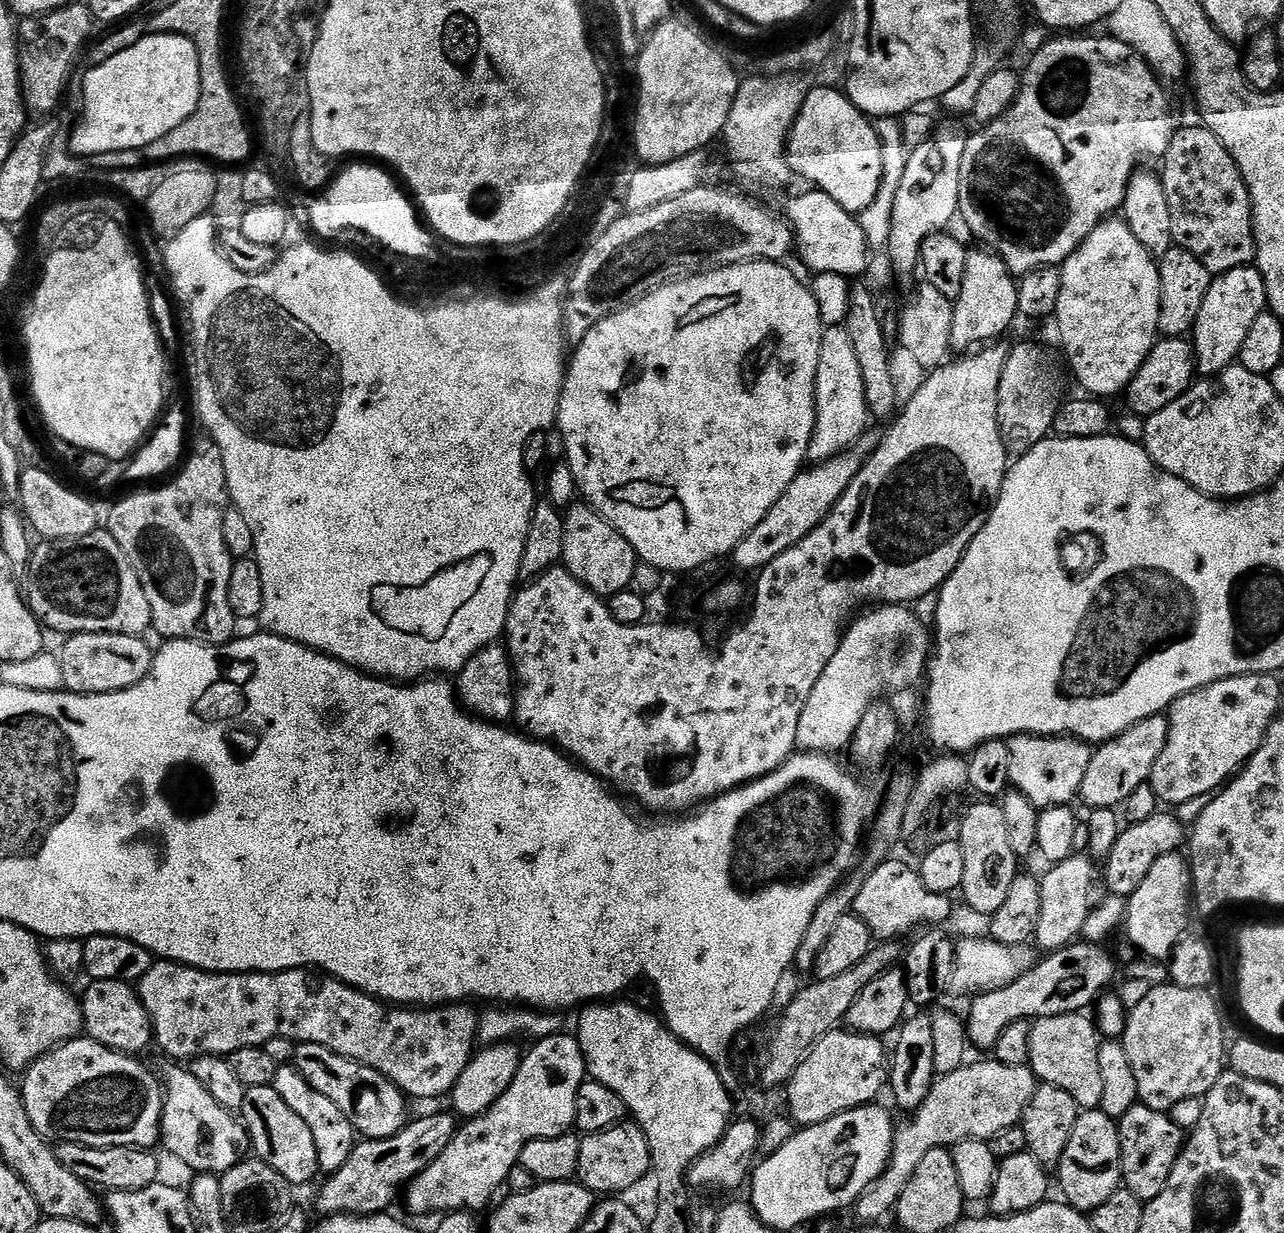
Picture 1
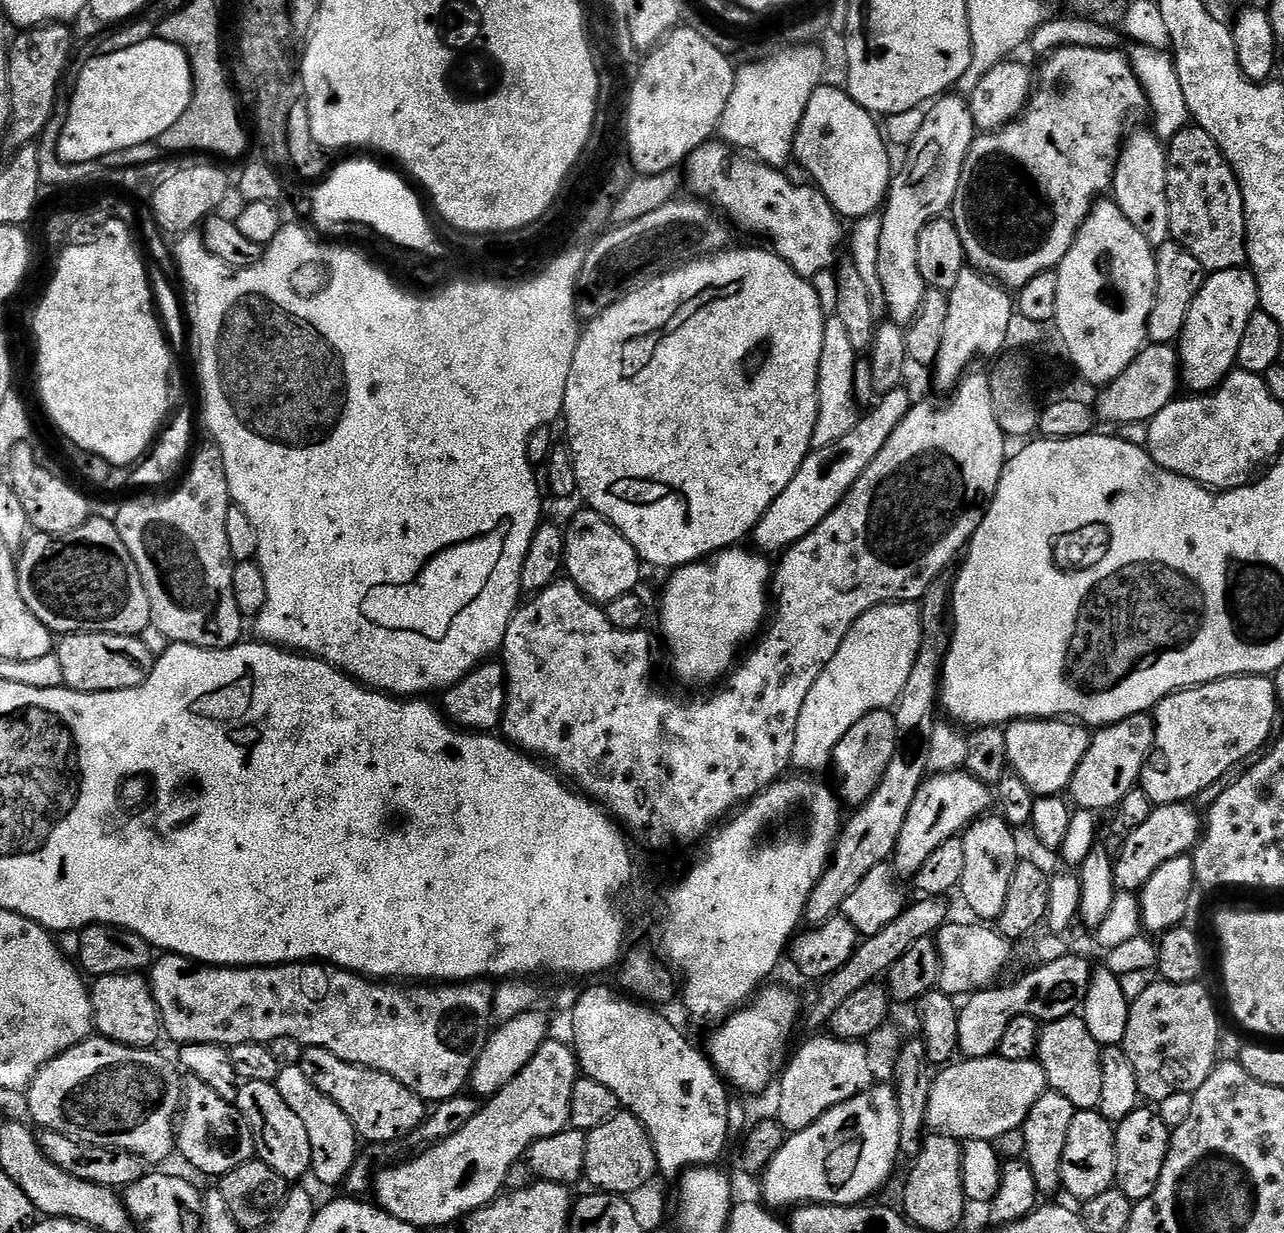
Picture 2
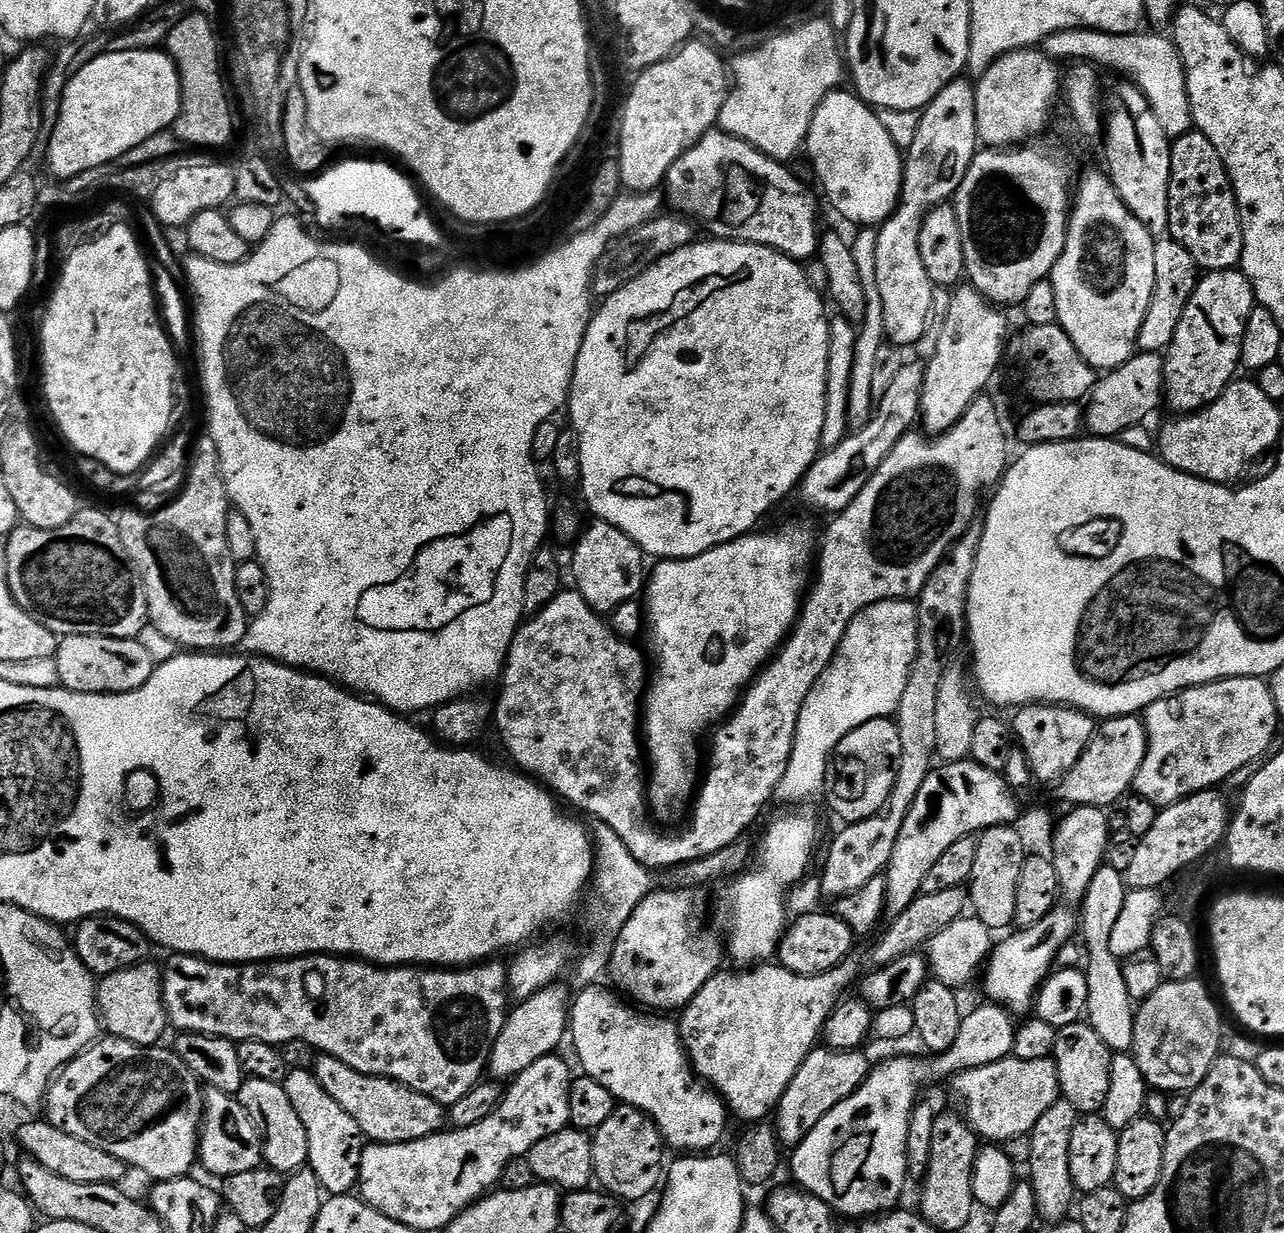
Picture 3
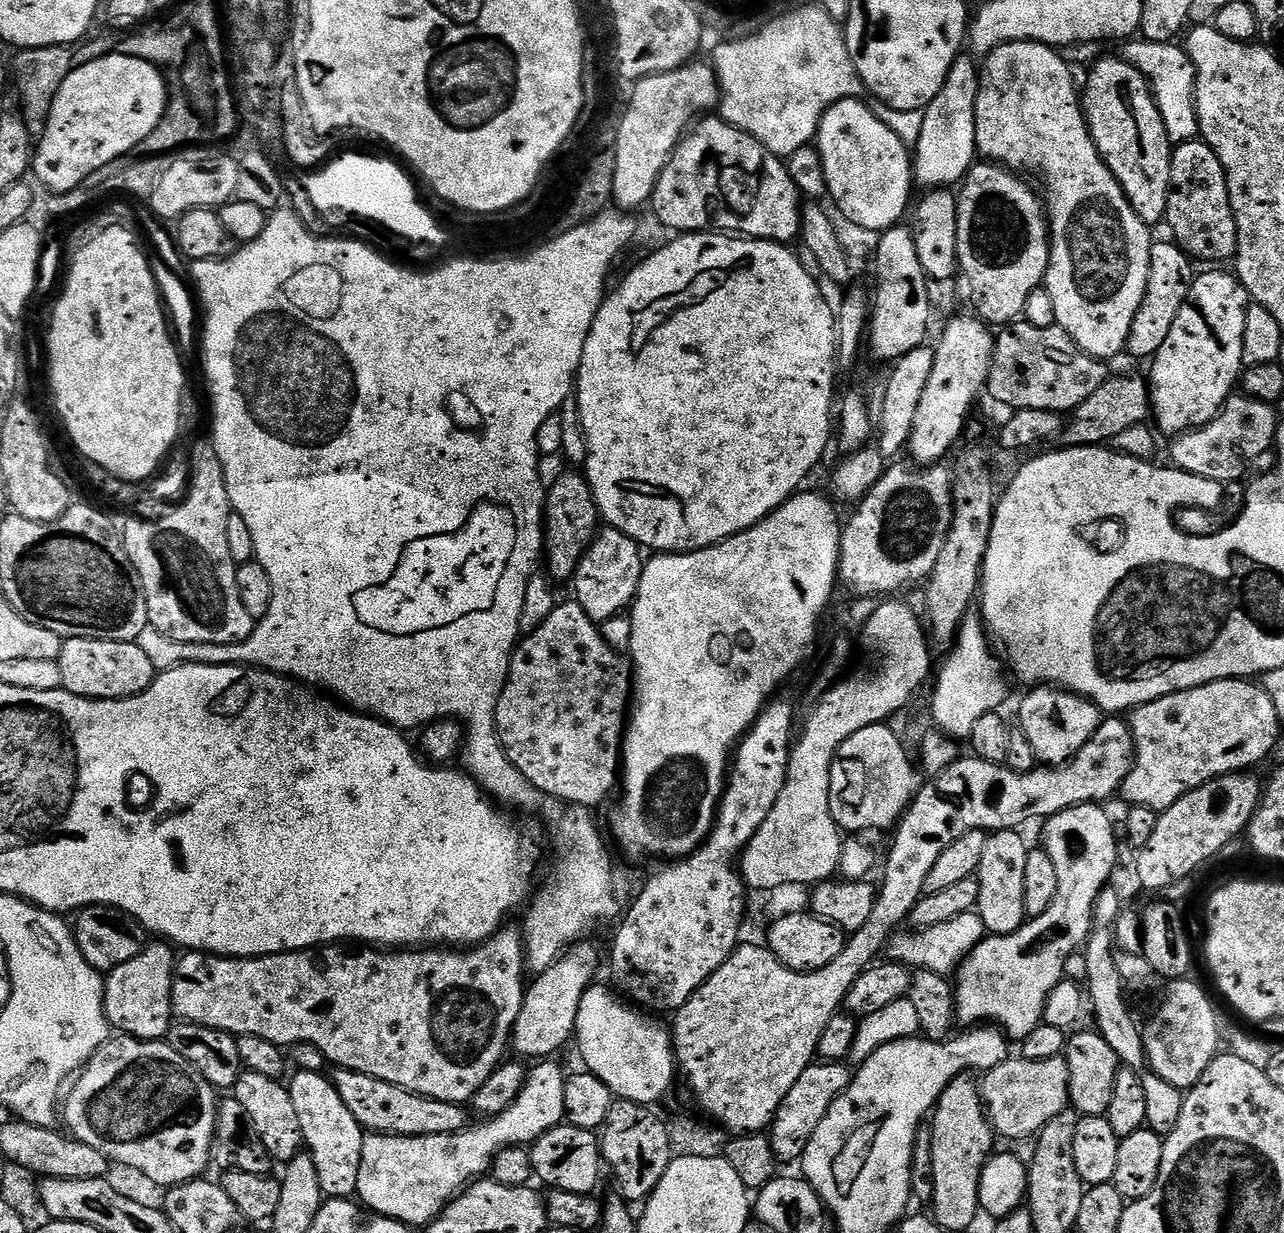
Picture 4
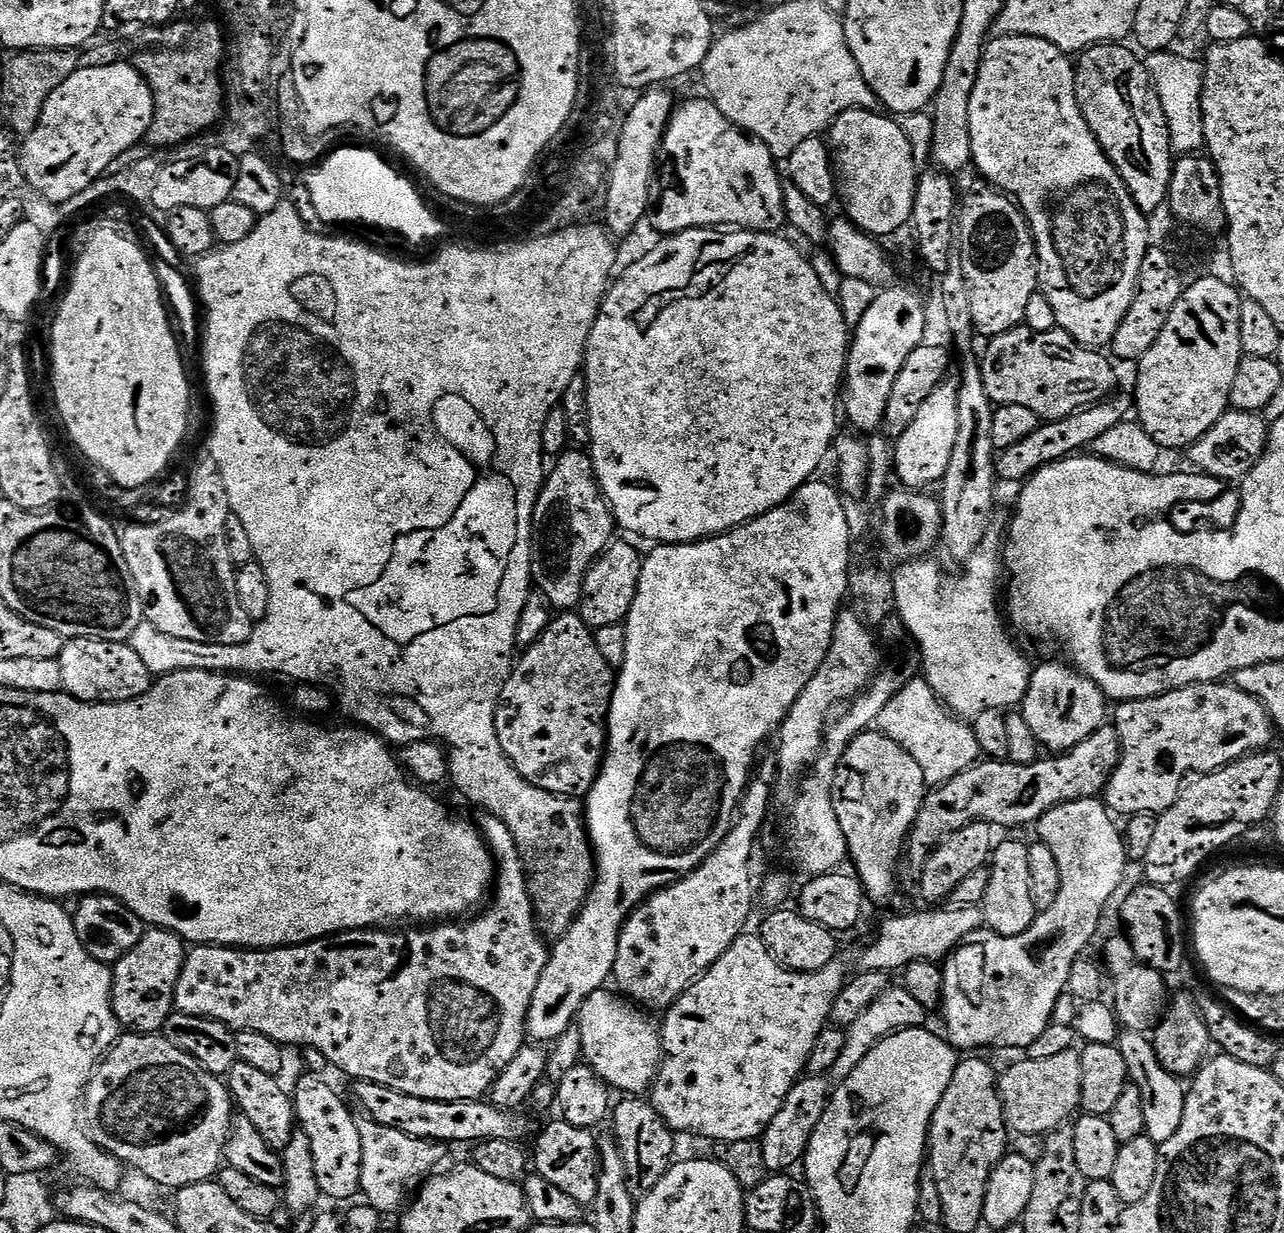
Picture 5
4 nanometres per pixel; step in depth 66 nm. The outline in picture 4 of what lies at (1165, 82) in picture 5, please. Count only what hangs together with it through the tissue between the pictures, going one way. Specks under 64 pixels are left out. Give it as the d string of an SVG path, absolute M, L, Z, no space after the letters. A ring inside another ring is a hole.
M1143 38L1133 39L1123 45L1123 59L1135 66L1148 80L1148 86L1152 90L1152 97L1156 99L1158 110L1162 114L1162 122L1166 126L1166 134L1173 145L1185 144L1187 140L1194 140L1200 136L1200 123L1196 113L1196 68L1192 65L1187 51L1183 47L1179 48L1179 43L1150 42Z

